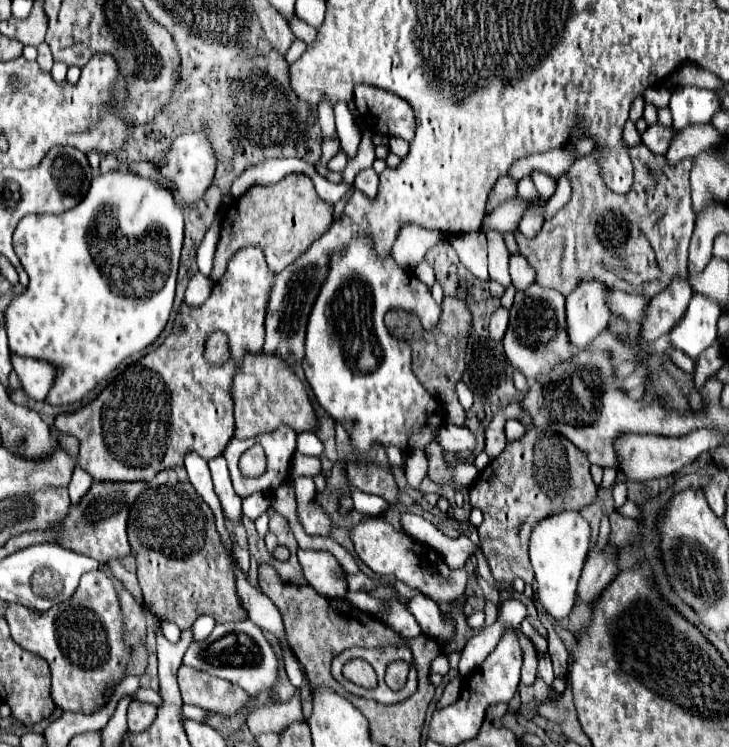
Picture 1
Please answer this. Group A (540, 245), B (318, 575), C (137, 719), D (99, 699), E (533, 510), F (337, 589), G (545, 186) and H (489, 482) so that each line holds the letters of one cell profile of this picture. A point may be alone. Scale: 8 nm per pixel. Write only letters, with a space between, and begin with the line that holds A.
A
B F
C
D
E H
G

